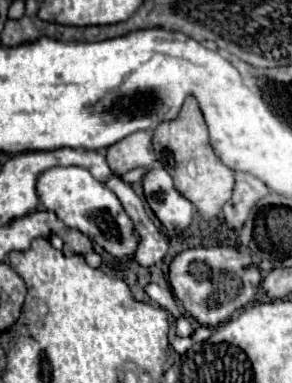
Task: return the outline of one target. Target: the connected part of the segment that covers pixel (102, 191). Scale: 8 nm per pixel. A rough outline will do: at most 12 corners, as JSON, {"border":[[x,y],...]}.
{"border":[[68,165],[40,173],[48,211],[120,265],[140,237],[118,197]]}

